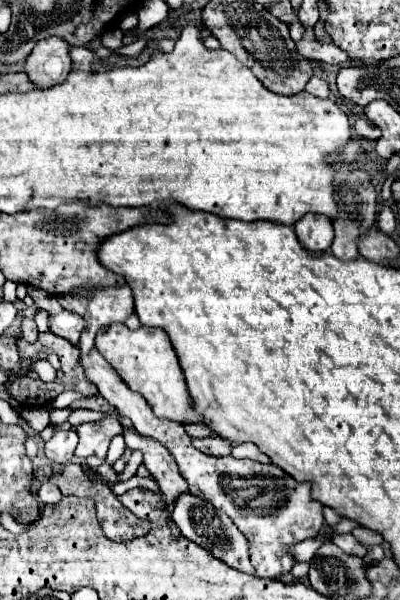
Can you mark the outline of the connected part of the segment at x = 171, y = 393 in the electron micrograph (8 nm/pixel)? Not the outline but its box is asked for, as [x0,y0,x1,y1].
[96,323,202,425]

